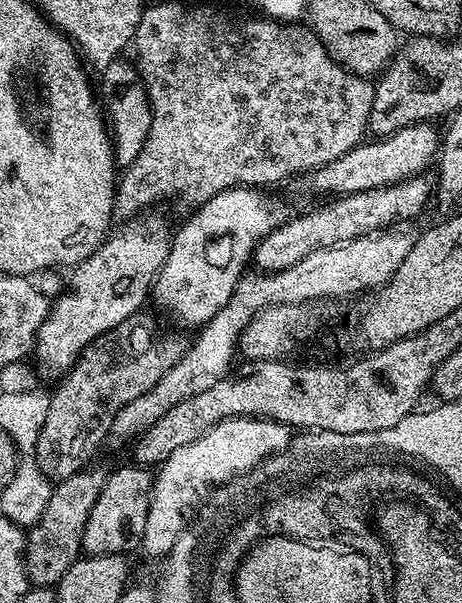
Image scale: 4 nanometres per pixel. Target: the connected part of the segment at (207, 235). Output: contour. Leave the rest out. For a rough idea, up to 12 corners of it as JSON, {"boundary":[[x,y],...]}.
{"boundary":[[229,187],[175,228],[150,299],[181,328],[226,305],[289,219]]}

